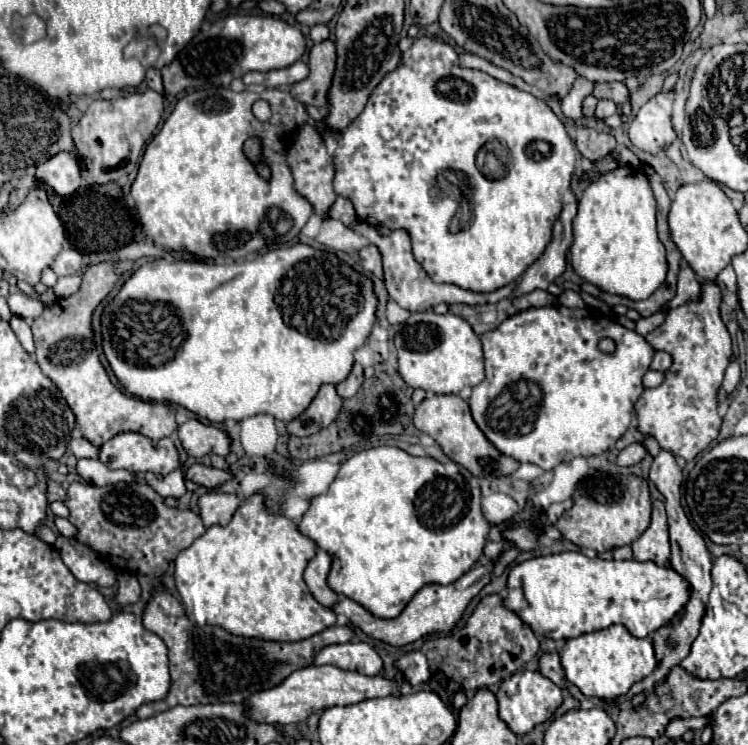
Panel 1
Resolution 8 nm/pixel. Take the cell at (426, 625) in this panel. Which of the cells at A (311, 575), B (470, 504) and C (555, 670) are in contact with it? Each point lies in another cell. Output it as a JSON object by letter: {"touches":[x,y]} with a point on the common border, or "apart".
{"A":{"touches":[334,603]},"B":{"touches":[406,604]},"C":"apart"}

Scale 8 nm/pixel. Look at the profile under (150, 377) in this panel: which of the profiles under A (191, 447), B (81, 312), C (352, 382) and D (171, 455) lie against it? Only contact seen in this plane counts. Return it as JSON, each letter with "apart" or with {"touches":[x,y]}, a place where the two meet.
{"A":{"touches":[204,420]},"B":{"touches":[147,400]},"C":{"touches":[347,375]},"D":"apart"}

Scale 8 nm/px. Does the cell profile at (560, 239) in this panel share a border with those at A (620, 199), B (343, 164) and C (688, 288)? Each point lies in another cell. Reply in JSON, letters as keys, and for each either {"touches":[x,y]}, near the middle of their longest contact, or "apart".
{"A":{"touches":[572,232]},"B":{"touches":[546,244]},"C":"apart"}

